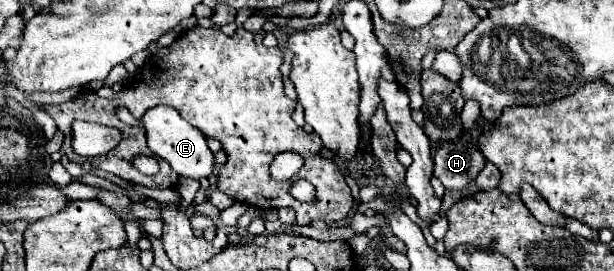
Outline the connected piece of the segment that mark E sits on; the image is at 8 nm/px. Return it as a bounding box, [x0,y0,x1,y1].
[142,105,216,181]

